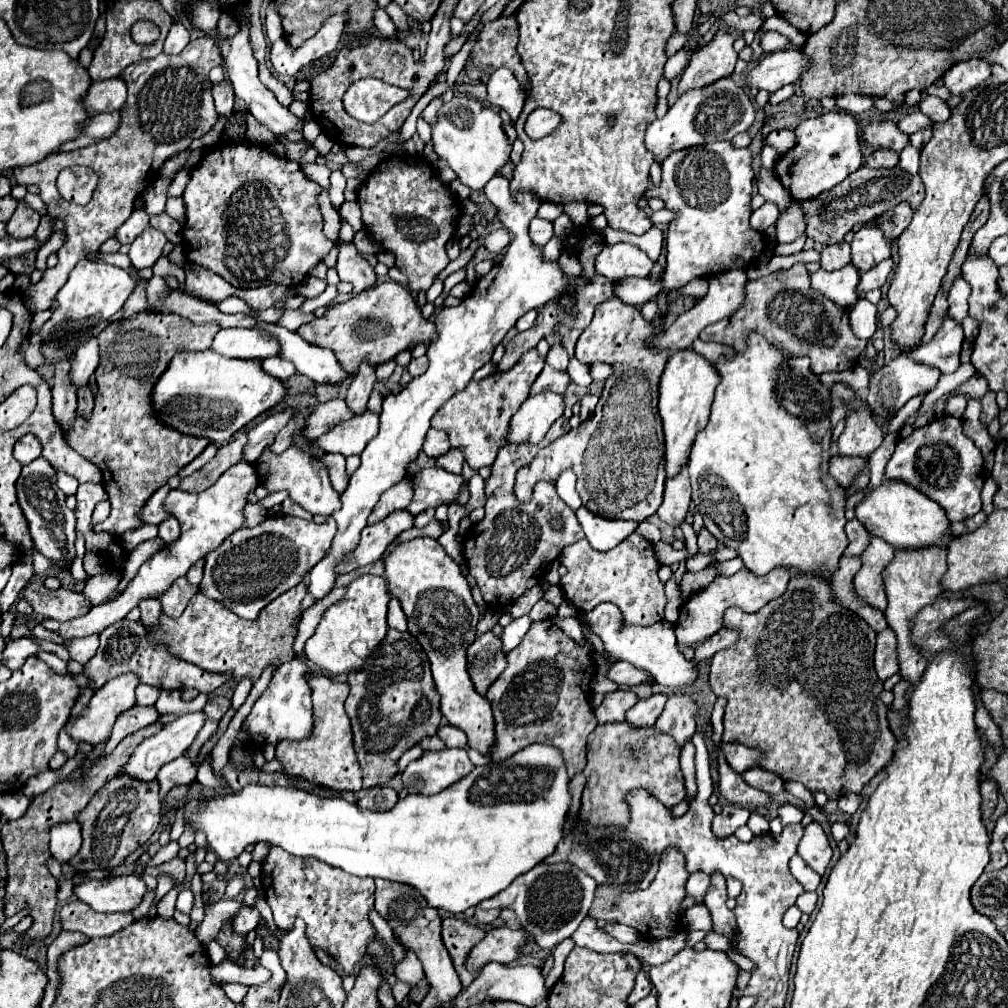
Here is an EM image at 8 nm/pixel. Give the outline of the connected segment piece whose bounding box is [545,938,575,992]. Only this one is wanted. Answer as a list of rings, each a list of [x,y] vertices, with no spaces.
[[[567,938],[556,946],[553,951],[554,963],[553,968],[545,979],[545,986],[550,992],[552,986],[560,979],[563,972],[564,962],[568,954],[575,947],[575,942],[572,938]]]

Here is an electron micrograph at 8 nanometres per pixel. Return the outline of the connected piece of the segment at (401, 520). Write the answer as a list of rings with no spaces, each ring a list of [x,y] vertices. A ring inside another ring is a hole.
[[[396,510],[378,524],[366,526],[362,530],[358,548],[350,556],[346,556],[346,560],[342,560],[342,564],[338,566],[338,574],[376,562],[390,544],[390,540],[394,540],[402,530],[408,530],[412,526],[414,526],[414,516],[410,516],[408,510]]]

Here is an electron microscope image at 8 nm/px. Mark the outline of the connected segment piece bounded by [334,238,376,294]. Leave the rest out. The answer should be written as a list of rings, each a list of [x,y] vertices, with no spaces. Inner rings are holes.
[[[338,238],[334,242],[334,246],[338,248],[338,262],[336,262],[338,276],[340,276],[340,280],[346,280],[354,286],[352,294],[362,292],[364,288],[368,288],[376,282],[374,268],[358,254],[358,250],[352,242],[344,242],[342,238]]]

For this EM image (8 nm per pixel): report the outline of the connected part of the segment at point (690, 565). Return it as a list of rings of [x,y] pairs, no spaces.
[[[694,556],[694,558],[688,558],[686,560],[686,570],[688,572],[698,572],[702,570],[706,564],[710,564],[712,558],[710,556]]]

